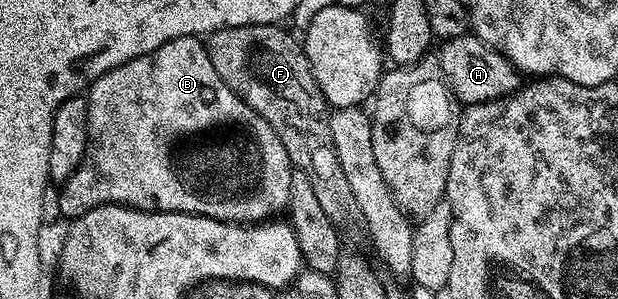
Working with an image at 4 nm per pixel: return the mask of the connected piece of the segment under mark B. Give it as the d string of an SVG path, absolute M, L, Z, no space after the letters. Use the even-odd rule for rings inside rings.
M200 37L176 38L167 40L155 52L147 52L143 56L135 56L135 60L127 60L127 64L119 64L119 68L111 68L103 76L93 81L87 91L89 104L89 139L83 160L79 168L75 168L73 175L66 182L60 183L61 195L57 198L57 210L72 220L91 212L96 206L130 206L136 210L162 210L163 212L183 212L184 214L198 214L214 218L220 222L240 222L252 224L273 220L277 214L286 209L291 192L291 176L294 172L293 161L287 156L287 148L279 140L279 136L251 107L245 103L234 90L223 84L223 76L215 72L215 64L211 64L209 47Z

